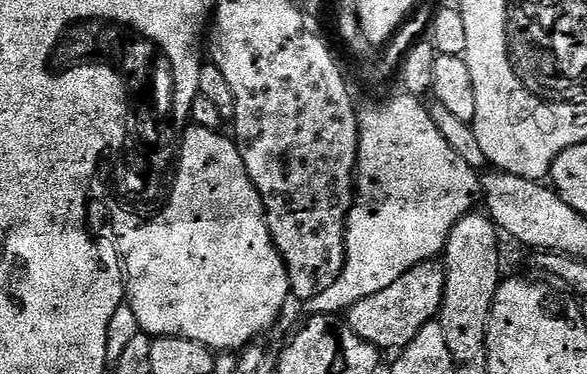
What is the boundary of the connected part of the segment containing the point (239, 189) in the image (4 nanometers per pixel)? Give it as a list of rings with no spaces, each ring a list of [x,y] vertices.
[[[190,128],[190,138],[186,140],[184,147],[184,159],[182,160],[182,177],[178,177],[178,185],[174,188],[174,198],[170,201],[167,209],[152,223],[140,227],[136,219],[118,213],[112,218],[114,233],[118,236],[117,252],[120,254],[122,268],[124,270],[124,280],[126,282],[126,301],[132,307],[132,311],[138,320],[139,330],[154,337],[183,337],[192,339],[196,343],[204,343],[209,349],[215,351],[241,351],[247,345],[257,342],[261,333],[266,333],[278,321],[278,316],[282,313],[282,308],[286,305],[286,300],[291,300],[289,273],[286,265],[278,254],[278,248],[274,245],[270,237],[270,228],[266,222],[266,208],[262,202],[262,197],[256,191],[256,187],[251,183],[248,171],[242,162],[242,156],[237,145],[229,136],[225,137],[225,132],[213,129]]]

